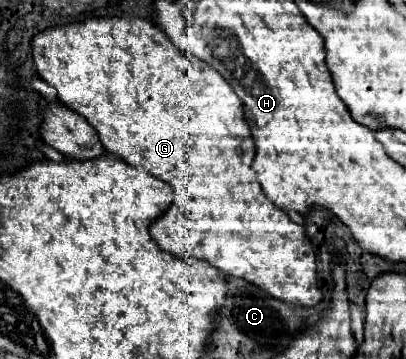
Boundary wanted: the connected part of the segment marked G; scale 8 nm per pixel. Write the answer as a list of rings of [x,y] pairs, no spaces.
[[[91,17],[91,19],[83,19],[77,21],[73,25],[59,25],[57,29],[45,29],[45,33],[37,33],[37,37],[33,37],[33,63],[35,63],[35,71],[41,79],[45,79],[51,87],[57,89],[57,97],[63,105],[67,105],[69,109],[73,109],[75,113],[83,115],[89,125],[93,125],[97,129],[99,141],[103,143],[105,151],[109,153],[117,153],[121,159],[131,161],[135,165],[141,165],[145,171],[149,171],[151,175],[155,175],[157,179],[163,179],[165,183],[169,183],[175,191],[175,199],[173,203],[167,207],[167,211],[163,215],[159,215],[149,231],[151,231],[151,239],[167,253],[177,255],[177,257],[191,257],[191,259],[205,259],[209,261],[213,267],[221,269],[227,275],[235,275],[235,277],[243,277],[249,283],[259,285],[261,289],[265,289],[271,297],[283,299],[283,301],[293,301],[293,303],[301,303],[301,305],[315,305],[321,301],[321,291],[317,289],[317,277],[315,277],[315,253],[313,253],[313,245],[303,229],[303,225],[293,223],[289,219],[289,215],[281,209],[277,209],[273,203],[269,203],[269,199],[265,197],[265,193],[261,191],[261,185],[255,179],[255,173],[251,169],[251,161],[253,161],[253,139],[251,139],[251,131],[245,123],[243,117],[243,105],[239,101],[239,97],[235,95],[235,91],[229,87],[229,83],[209,65],[201,63],[201,69],[193,67],[191,59],[187,53],[183,53],[181,49],[177,49],[165,35],[163,31],[141,19],[141,17]]]

